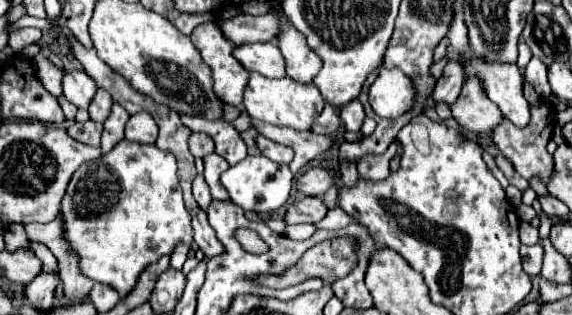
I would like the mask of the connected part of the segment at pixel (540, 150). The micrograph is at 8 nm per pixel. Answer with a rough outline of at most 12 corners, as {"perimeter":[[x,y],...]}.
{"perimeter":[[531,104],[531,122],[507,118],[491,132],[495,146],[527,180],[549,182],[555,110]]}

